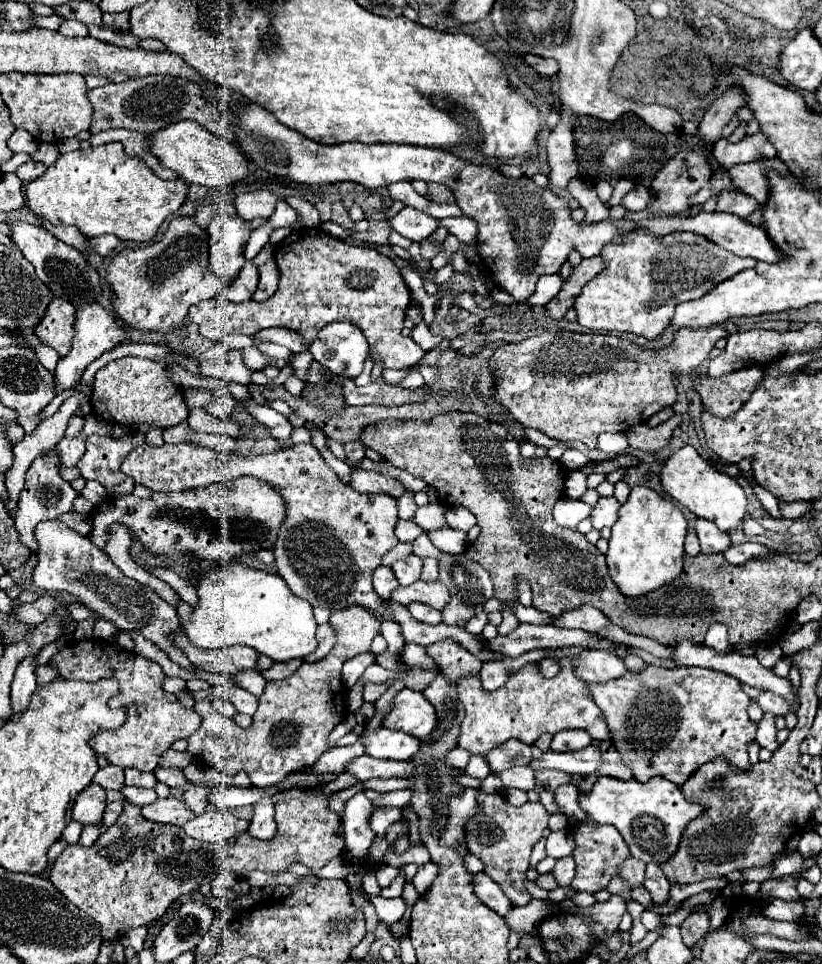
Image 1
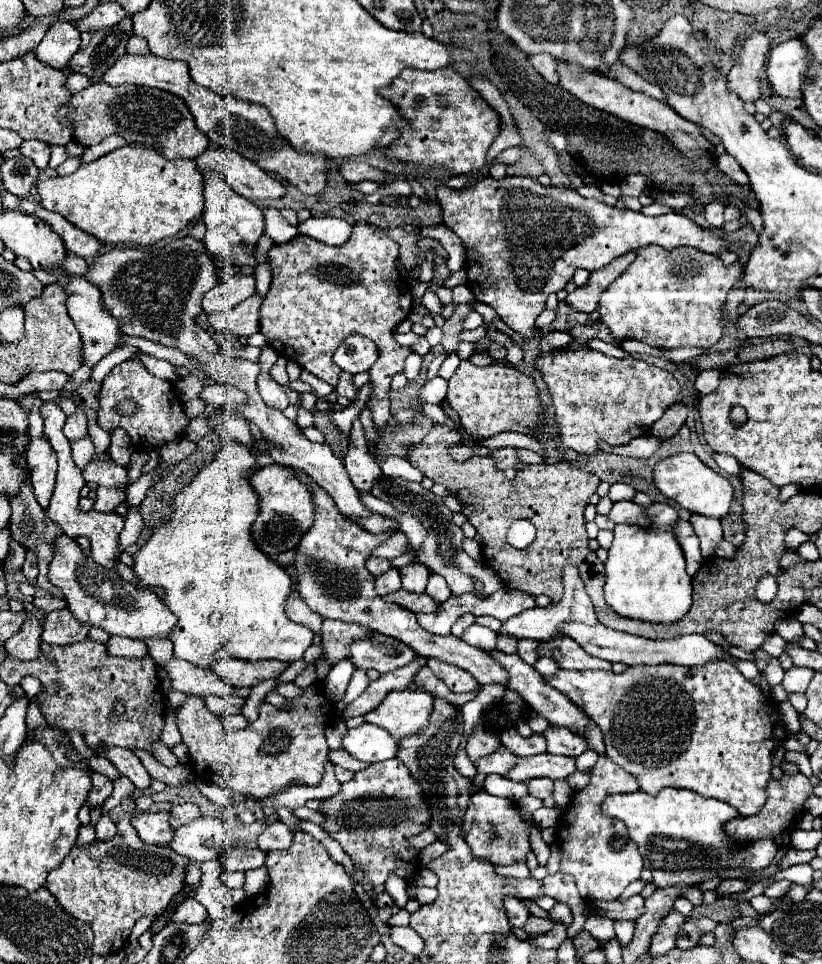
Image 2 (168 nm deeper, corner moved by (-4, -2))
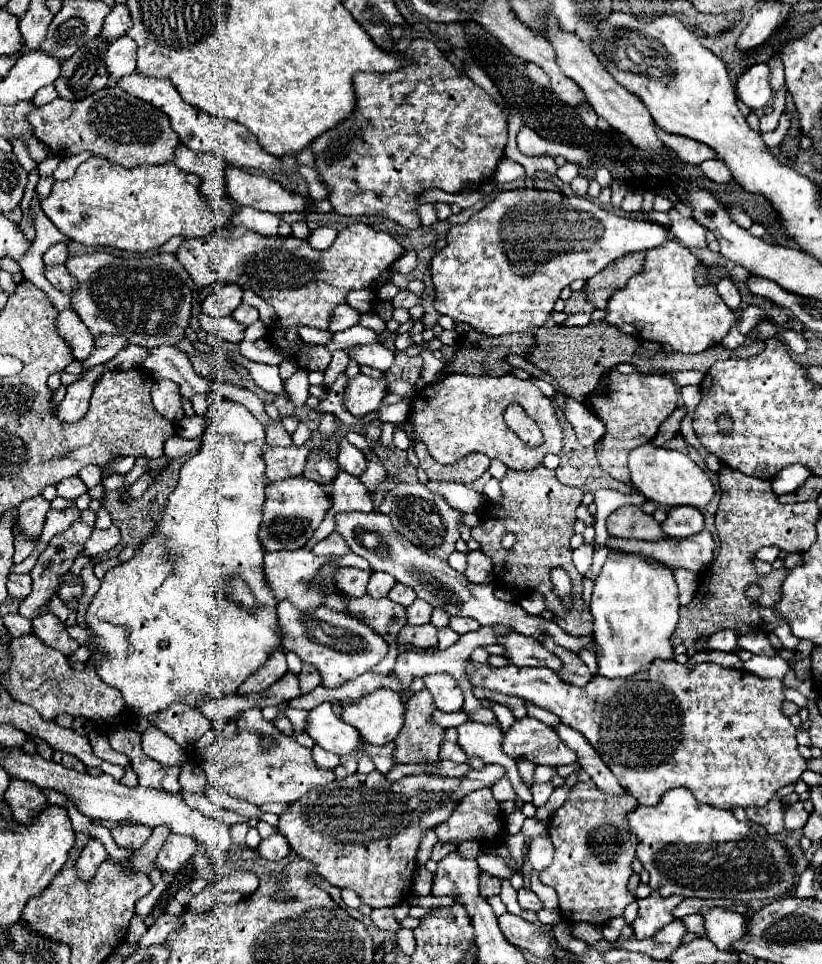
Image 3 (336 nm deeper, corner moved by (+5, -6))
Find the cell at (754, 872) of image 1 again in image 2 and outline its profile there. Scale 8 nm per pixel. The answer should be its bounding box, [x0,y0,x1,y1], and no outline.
[715,880,747,898]

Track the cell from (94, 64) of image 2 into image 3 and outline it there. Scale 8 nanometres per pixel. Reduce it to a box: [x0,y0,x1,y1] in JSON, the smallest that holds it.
[54,36,110,100]

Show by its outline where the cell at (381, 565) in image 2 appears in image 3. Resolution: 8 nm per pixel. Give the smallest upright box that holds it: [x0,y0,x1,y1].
[334,568,370,598]

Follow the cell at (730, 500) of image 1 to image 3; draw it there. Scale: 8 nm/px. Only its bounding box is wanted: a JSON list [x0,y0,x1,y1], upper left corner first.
[628,444,714,510]

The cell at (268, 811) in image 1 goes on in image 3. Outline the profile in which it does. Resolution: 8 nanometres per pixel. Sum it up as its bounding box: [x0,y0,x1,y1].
[258,830,290,860]

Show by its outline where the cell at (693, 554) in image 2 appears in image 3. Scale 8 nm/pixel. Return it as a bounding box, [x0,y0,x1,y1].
[606,506,670,540]

